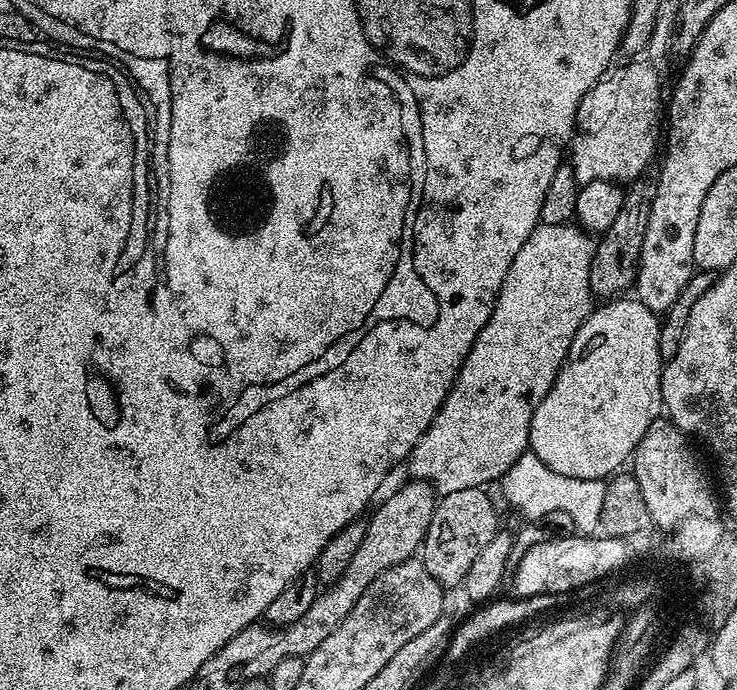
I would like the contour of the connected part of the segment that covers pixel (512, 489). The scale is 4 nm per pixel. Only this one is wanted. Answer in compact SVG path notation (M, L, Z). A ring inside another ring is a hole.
M529 451L523 452L506 470L506 474L500 477L498 487L508 499L509 509L521 512L528 516L529 521L540 522L545 518L543 516L552 516L555 512L561 512L564 516L572 519L572 524L577 533L592 534L597 531L600 522L600 511L604 501L604 489L606 487L604 480L583 480L582 478L570 478L550 470L536 455Z

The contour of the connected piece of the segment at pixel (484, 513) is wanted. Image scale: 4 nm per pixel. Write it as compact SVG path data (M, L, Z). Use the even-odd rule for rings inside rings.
M484 488L454 490L440 496L422 545L422 559L429 574L445 589L458 585L462 578L466 578L467 571L482 553L482 548L496 536L496 519L498 513L490 504Z

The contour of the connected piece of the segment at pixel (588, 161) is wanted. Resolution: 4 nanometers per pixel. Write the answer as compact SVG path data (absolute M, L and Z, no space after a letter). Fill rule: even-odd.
M636 58L631 62L624 62L621 68L613 67L611 71L600 77L596 81L596 85L590 89L590 91L582 98L582 102L578 106L576 111L576 126L572 134L570 141L570 156L572 152L572 159L570 159L570 165L573 170L573 174L576 176L576 180L580 186L594 182L595 180L611 180L613 182L621 182L620 180L632 180L643 173L644 168L647 167L649 161L654 158L654 152L656 144L656 123L661 123L662 120L662 104L660 108L660 76L656 73L656 68L652 64L643 64L643 59Z

